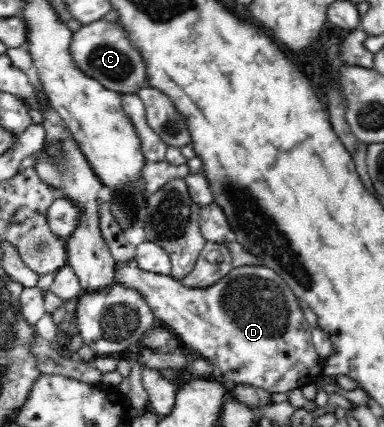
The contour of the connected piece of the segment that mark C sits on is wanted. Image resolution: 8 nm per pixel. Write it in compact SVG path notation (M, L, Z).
M99 21L81 26L69 42L72 62L85 76L95 79L105 89L119 94L137 93L146 84L145 68L138 51L130 44L118 22Z

